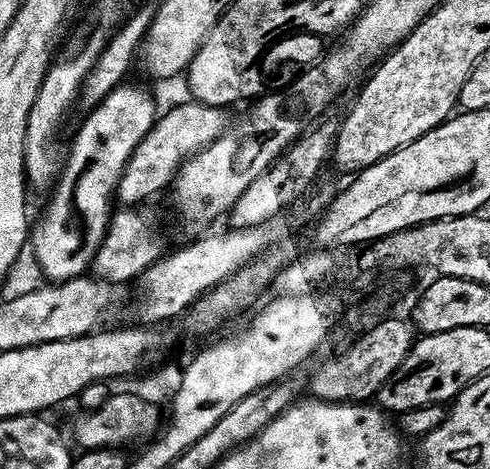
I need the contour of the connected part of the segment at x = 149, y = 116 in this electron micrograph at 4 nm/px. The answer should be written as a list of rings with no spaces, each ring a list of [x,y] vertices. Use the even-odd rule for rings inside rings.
[[[116,86],[97,107],[83,116],[84,124],[76,131],[72,139],[72,148],[66,151],[59,176],[51,188],[52,200],[40,220],[35,220],[30,231],[30,255],[36,258],[45,280],[52,283],[65,283],[67,279],[81,278],[91,268],[92,259],[102,245],[108,224],[112,222],[114,192],[120,186],[126,165],[131,161],[137,145],[146,137],[146,133],[158,118],[156,103],[144,87]]]

